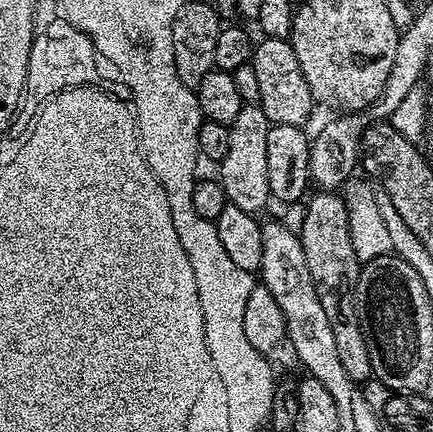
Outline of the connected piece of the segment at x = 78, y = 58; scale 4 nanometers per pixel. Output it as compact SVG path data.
M45 21L38 23L38 30L31 40L29 63L26 65L26 99L16 114L16 124L28 124L39 103L52 100L63 89L98 84L97 63L99 64L97 47L89 41L84 32L71 30L63 23L58 24L55 29L49 28Z

